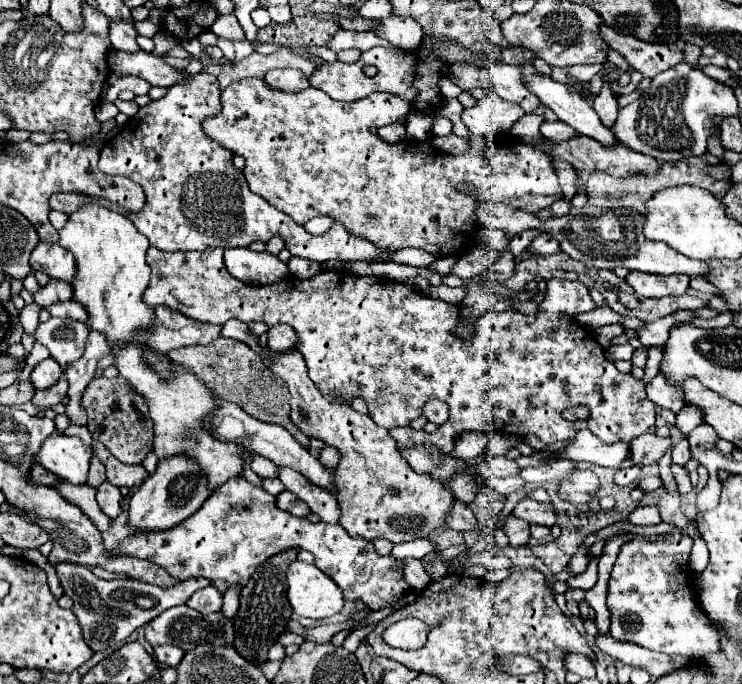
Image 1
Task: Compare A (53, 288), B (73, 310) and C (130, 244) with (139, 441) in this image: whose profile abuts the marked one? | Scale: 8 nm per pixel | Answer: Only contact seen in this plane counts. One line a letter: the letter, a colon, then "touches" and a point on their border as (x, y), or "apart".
A: apart
B: apart
C: touches (146, 405)

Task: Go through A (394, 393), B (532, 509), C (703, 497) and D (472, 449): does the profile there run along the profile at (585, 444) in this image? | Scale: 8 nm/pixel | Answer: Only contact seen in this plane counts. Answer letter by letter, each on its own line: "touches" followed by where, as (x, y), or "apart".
A: touches (599, 437)
B: apart
C: apart
D: apart

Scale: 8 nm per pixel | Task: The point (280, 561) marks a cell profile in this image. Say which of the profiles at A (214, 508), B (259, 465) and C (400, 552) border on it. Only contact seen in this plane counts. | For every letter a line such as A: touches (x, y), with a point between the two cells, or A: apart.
A: touches (266, 558)
B: apart
C: apart

